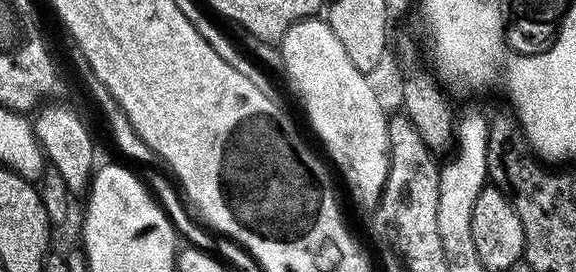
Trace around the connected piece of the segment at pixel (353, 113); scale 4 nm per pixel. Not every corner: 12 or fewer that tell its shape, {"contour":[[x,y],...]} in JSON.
{"contour":[[327,20],[280,61],[360,209],[390,171],[389,114]]}

